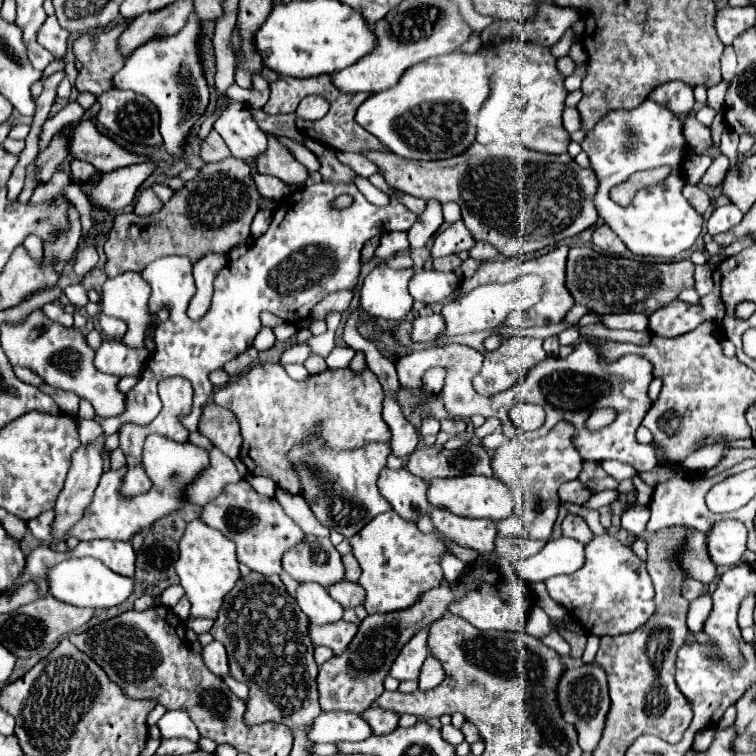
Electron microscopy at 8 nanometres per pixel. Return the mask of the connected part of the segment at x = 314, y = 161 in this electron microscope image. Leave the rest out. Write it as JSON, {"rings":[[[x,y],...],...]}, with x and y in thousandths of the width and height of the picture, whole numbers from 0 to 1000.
{"rings":[[[376,183],[376,188],[381,190],[381,196],[386,196],[386,201],[392,201],[392,209],[394,209],[410,228],[423,225],[423,212],[418,209],[415,201],[410,201],[405,193],[397,193],[394,188],[386,188],[386,185],[381,185],[381,183]]]}

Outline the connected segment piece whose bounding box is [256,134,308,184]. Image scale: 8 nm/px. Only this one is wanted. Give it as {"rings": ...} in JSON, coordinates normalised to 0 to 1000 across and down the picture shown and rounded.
{"rings":[[[354,180],[354,196],[349,204],[339,206],[339,225],[344,230],[357,230],[381,243],[399,243],[407,233],[407,225],[389,209],[389,204],[365,183]]]}

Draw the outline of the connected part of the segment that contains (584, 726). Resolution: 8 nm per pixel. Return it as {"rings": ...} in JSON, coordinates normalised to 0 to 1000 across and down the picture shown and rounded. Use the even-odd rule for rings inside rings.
{"rings":[[[765,878],[759,884],[749,884],[741,905],[738,905],[738,926],[743,937],[746,952],[762,960],[767,989],[775,995],[786,995],[788,984],[796,976],[802,944],[807,939],[807,921],[799,886],[791,878]]]}

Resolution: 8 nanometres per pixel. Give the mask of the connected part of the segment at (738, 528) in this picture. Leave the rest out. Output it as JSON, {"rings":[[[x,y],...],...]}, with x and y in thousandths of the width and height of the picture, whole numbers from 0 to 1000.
{"rings":[[[958,688],[937,706],[937,730],[950,749],[971,749],[987,728],[989,701],[974,688]]]}

